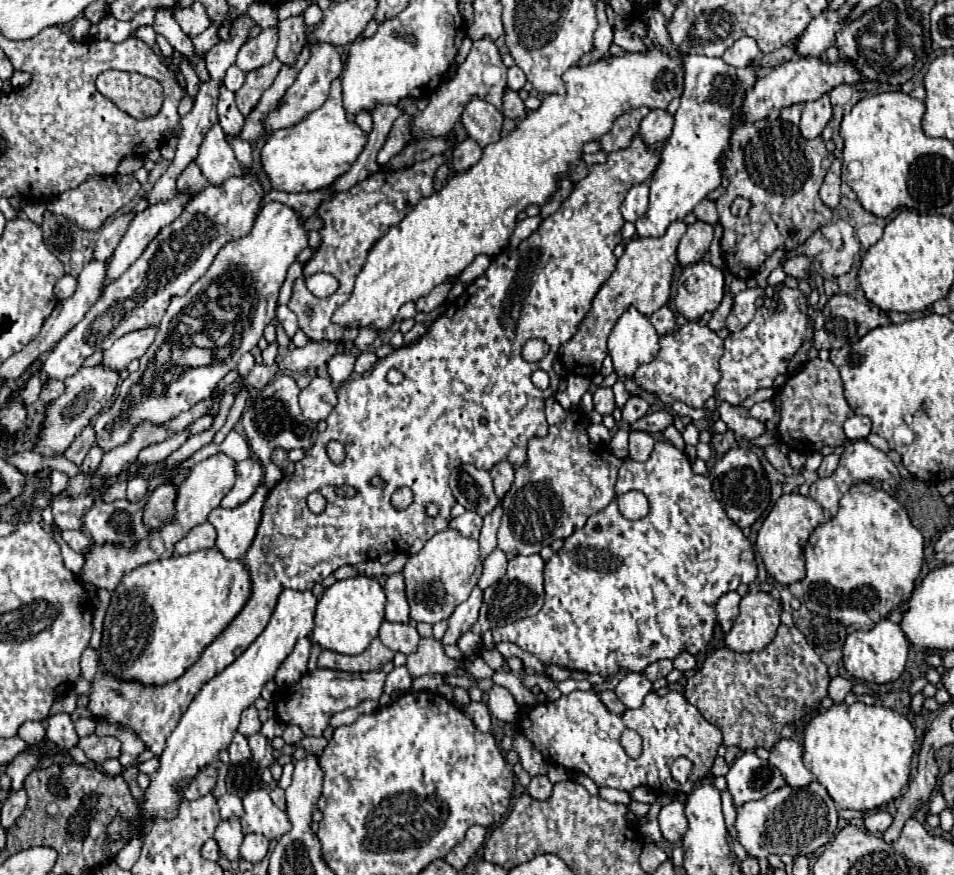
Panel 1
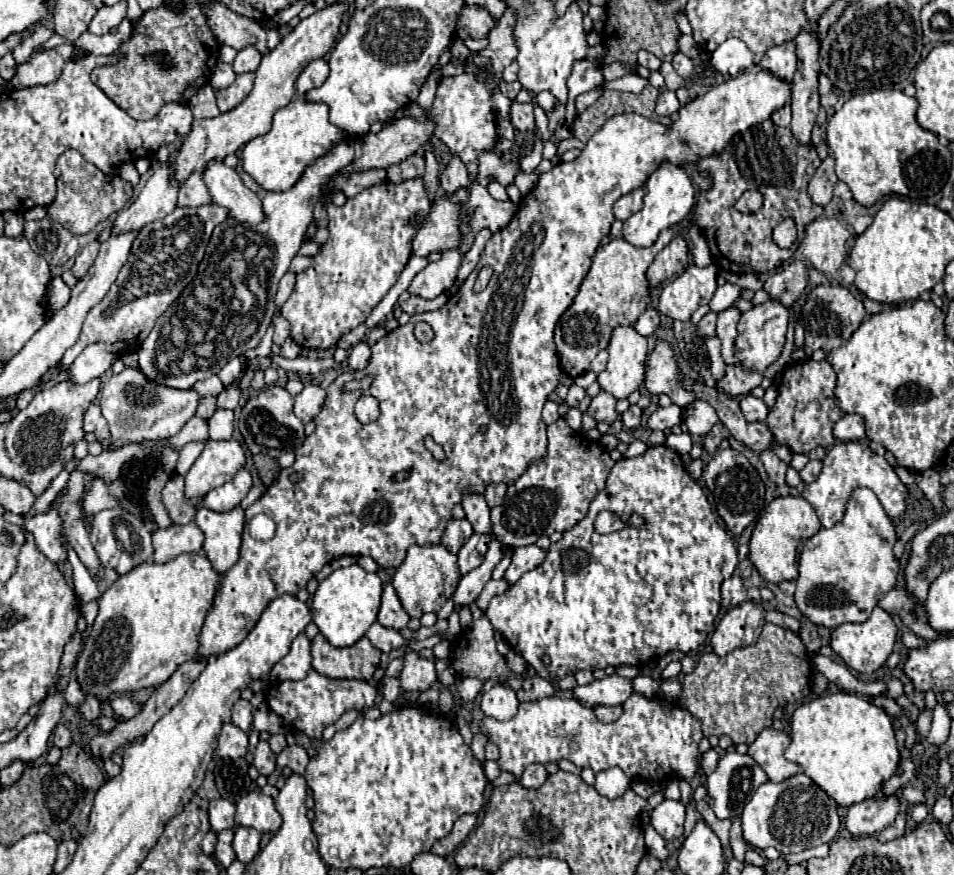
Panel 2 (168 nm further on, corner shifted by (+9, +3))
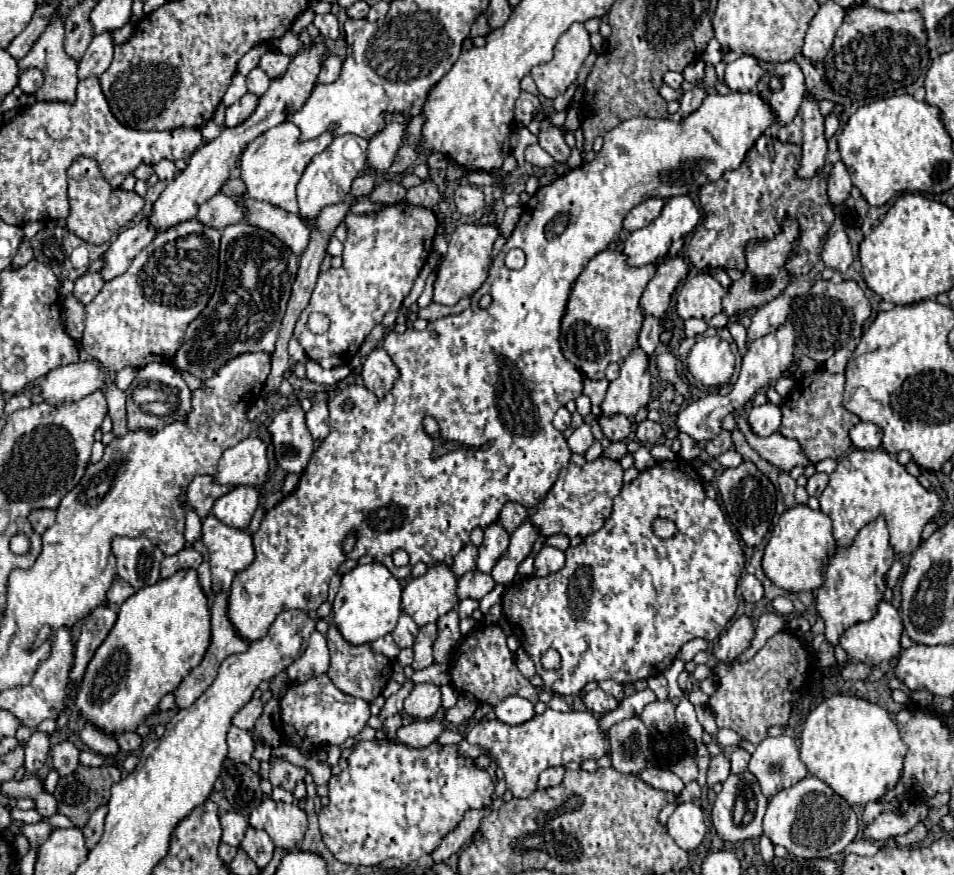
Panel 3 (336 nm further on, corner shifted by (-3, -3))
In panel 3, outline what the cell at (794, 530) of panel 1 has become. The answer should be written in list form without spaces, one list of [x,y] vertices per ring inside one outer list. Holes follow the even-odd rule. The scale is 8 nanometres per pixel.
[[[794,506],[794,508],[788,508],[780,516],[778,524],[774,526],[772,536],[770,536],[766,550],[764,550],[762,568],[764,568],[766,576],[782,590],[812,592],[824,584],[824,568],[828,566],[828,560],[834,556],[834,552],[836,552],[836,540],[832,536],[832,520],[826,514],[822,514],[820,510],[812,510],[810,506]]]

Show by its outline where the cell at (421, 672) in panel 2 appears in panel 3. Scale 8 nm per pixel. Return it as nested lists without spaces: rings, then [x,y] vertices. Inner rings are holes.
[[[416,684],[404,700],[404,716],[408,720],[430,720],[440,710],[440,688],[434,684]]]

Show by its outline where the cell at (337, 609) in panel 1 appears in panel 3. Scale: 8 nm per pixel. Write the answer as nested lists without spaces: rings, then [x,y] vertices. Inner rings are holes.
[[[372,562],[356,566],[354,570],[342,576],[342,586],[332,606],[334,624],[338,626],[342,636],[354,646],[378,640],[396,628],[396,620],[400,616],[400,594],[400,582],[390,574],[384,564]]]

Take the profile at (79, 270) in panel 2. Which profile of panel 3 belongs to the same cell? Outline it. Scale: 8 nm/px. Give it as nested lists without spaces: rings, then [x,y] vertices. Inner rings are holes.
[[[98,272],[84,274],[84,276],[80,276],[76,280],[76,286],[74,286],[72,294],[76,296],[76,300],[80,300],[86,306],[86,304],[90,304],[94,300],[94,296],[100,292],[102,286],[104,286],[104,280],[102,280],[102,276]]]

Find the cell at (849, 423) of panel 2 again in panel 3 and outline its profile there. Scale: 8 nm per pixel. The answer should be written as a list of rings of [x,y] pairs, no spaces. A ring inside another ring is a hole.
[[[860,422],[850,430],[850,440],[856,448],[876,450],[882,444],[882,430],[872,422]]]

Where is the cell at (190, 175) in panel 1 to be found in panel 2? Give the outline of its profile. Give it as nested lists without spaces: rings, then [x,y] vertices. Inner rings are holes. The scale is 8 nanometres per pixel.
[[[192,172],[184,182],[180,182],[180,192],[178,192],[178,206],[204,206],[212,202],[210,192],[202,180],[200,172]]]

